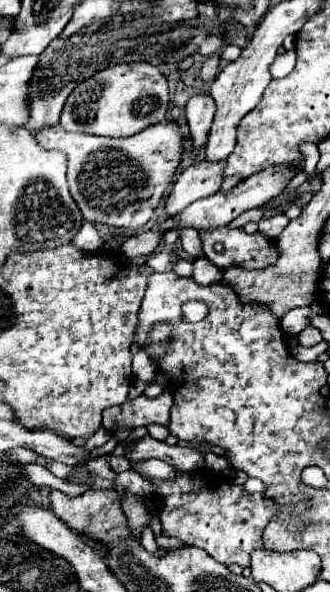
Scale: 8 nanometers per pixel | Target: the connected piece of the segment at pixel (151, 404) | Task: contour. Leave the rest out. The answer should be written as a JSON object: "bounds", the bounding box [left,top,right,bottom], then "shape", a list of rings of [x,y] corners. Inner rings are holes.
{"bounds":[104,391,172,431],"shape":[[[164,391],[160,397],[146,397],[140,395],[136,399],[130,399],[116,407],[108,407],[104,411],[104,429],[114,429],[114,431],[132,431],[136,427],[148,427],[152,423],[168,427],[170,421],[170,407],[172,407],[172,393]]]}

